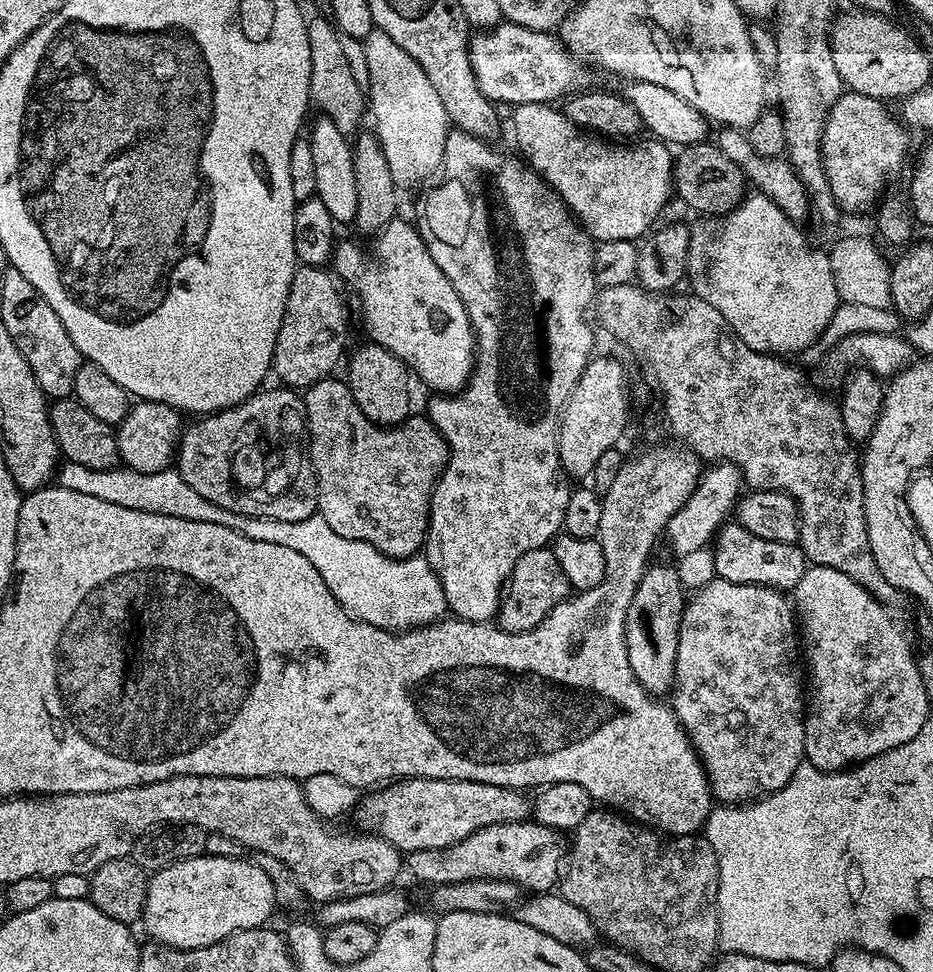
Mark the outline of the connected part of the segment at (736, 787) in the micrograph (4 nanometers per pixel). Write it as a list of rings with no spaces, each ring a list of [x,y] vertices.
[[[719,578],[710,581],[706,587],[699,589],[696,596],[687,601],[681,614],[680,640],[677,642],[676,675],[674,687],[670,692],[670,707],[672,713],[680,720],[684,733],[688,736],[696,753],[700,755],[700,762],[704,765],[704,773],[708,775],[708,787],[717,801],[728,806],[735,806],[776,792],[798,770],[798,766],[805,763],[804,759],[804,718],[806,715],[806,688],[800,685],[802,664],[798,659],[798,620],[794,615],[793,605],[783,591],[758,586],[757,584],[743,584],[742,582],[726,582]]]

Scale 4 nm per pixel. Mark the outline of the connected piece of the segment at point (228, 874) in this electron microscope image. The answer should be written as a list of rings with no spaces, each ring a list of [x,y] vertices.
[[[202,855],[173,860],[170,866],[149,875],[142,925],[148,931],[149,941],[171,948],[194,950],[222,942],[222,938],[235,932],[267,925],[271,921],[268,919],[272,916],[272,908],[276,907],[276,895],[270,878],[251,859]]]

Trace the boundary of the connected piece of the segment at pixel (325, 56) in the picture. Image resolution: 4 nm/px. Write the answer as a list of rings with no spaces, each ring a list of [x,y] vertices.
[[[314,16],[308,20],[310,38],[311,90],[309,97],[323,111],[322,114],[335,122],[345,135],[355,133],[363,114],[366,114],[366,96],[358,84],[352,64],[335,25],[324,16]]]

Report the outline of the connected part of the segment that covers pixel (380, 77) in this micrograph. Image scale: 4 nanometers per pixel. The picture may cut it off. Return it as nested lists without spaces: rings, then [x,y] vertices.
[[[374,28],[367,38],[362,42],[362,48],[364,48],[364,62],[368,70],[368,80],[370,84],[370,90],[368,86],[368,108],[370,114],[374,116],[374,122],[376,128],[374,128],[375,135],[380,141],[380,146],[388,160],[388,166],[390,166],[390,172],[392,172],[392,178],[394,178],[396,184],[401,189],[408,188],[410,186],[416,186],[426,181],[435,171],[436,173],[441,169],[444,161],[446,138],[450,131],[450,121],[444,105],[442,105],[442,98],[438,95],[438,90],[434,88],[433,82],[427,77],[426,72],[422,70],[422,66],[410,57],[410,54],[406,53],[406,50],[402,50],[400,46],[385,31]]]

